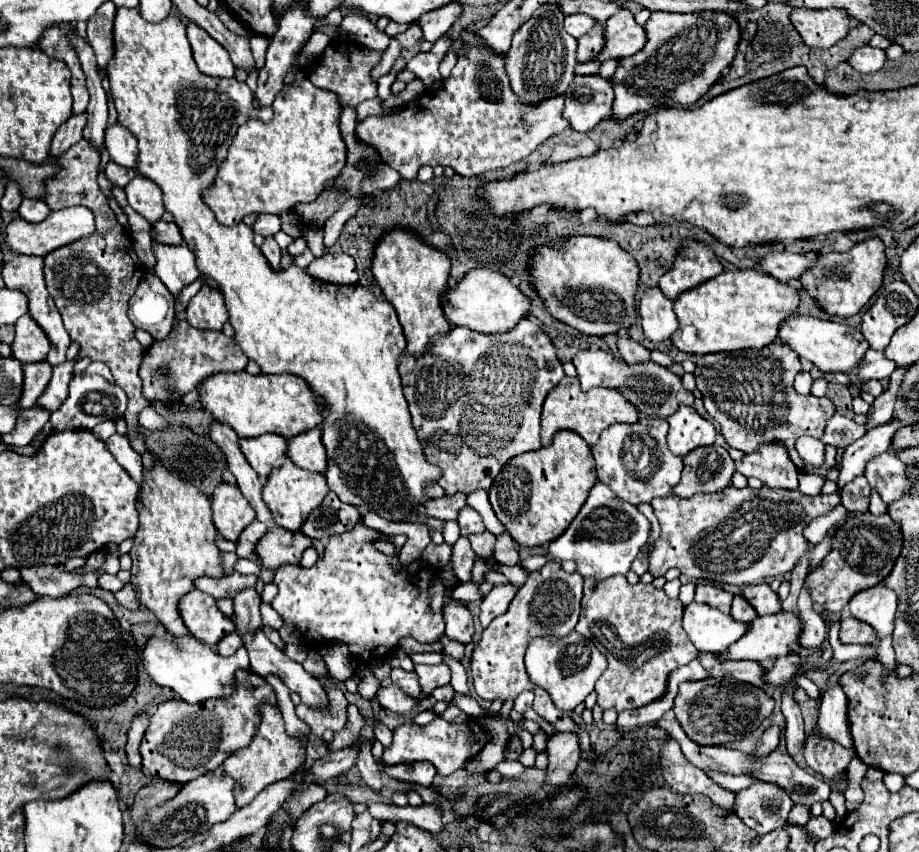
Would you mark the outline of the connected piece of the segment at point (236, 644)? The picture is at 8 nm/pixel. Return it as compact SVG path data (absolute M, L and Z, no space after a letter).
M233 631L233 633L225 635L225 637L217 643L217 651L219 651L219 655L223 655L223 657L231 657L241 645L243 645L243 643L241 643L241 637Z

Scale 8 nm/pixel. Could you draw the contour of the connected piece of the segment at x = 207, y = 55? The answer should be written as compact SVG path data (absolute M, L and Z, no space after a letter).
M187 25L187 37L193 47L193 57L201 73L209 77L233 77L235 67L231 65L231 59L227 57L227 49L223 49L215 39L207 37L203 29L197 25Z

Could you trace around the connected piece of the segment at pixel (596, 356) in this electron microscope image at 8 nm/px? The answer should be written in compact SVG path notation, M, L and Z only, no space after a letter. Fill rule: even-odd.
M585 349L573 357L573 365L577 369L577 379L581 383L581 391L589 391L593 387L617 389L631 405L635 405L635 409L639 413L645 413L647 417L667 419L669 415L673 415L677 411L679 405L693 405L693 401L695 401L693 393L683 389L681 379L675 373L671 373L667 367L661 367L653 361L629 367L623 359L613 357L613 353L609 353L609 351ZM637 377L649 379L649 381L637 381Z

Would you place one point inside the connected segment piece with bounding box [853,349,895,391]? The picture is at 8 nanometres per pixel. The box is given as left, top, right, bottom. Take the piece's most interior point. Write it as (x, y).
(874, 366)

